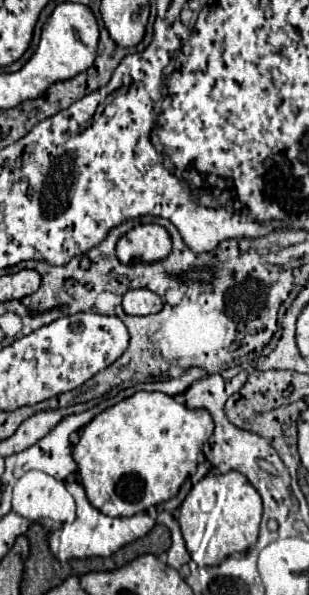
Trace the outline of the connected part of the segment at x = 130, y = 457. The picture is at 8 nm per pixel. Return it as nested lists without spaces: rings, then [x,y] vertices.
[[[137,392],[95,416],[73,448],[89,502],[107,516],[133,516],[177,496],[181,484],[195,472],[203,444],[213,434],[207,410],[203,410],[203,426],[189,426],[193,422],[195,410],[159,392]]]

